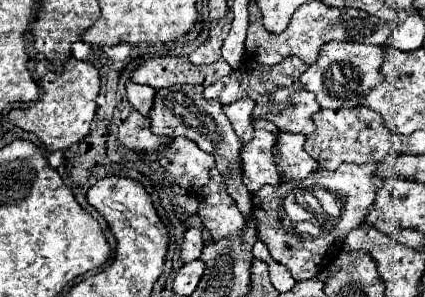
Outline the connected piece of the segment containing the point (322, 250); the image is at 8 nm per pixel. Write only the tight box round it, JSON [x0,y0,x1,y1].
[253,163,383,281]

